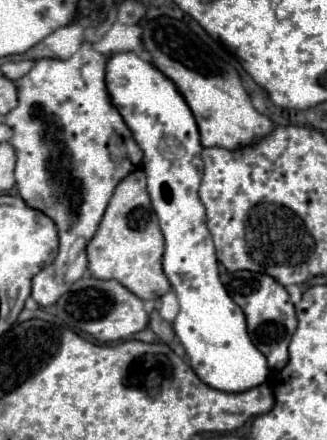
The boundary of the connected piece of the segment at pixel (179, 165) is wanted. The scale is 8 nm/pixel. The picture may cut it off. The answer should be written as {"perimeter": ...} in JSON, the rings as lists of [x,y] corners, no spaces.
{"perimeter":[[[112,53],[108,55],[106,61],[106,91],[110,93],[112,105],[118,109],[122,115],[124,123],[132,131],[138,147],[144,153],[142,159],[142,169],[146,173],[148,181],[148,193],[152,199],[152,207],[158,215],[160,229],[166,239],[166,251],[164,251],[164,273],[170,279],[172,289],[176,291],[178,303],[180,303],[180,313],[174,319],[174,331],[178,339],[182,341],[186,355],[190,359],[192,369],[196,375],[210,387],[228,391],[228,393],[238,393],[252,389],[256,385],[262,385],[268,379],[268,363],[258,349],[254,349],[254,343],[250,341],[250,335],[246,331],[246,319],[242,309],[230,301],[230,295],[226,293],[220,275],[218,275],[218,259],[212,243],[212,235],[206,227],[206,209],[198,197],[198,187],[202,181],[202,145],[200,145],[200,133],[196,119],[186,103],[186,99],[180,95],[178,87],[174,85],[172,79],[168,79],[160,69],[156,69],[152,63],[140,59],[136,53]]]}

